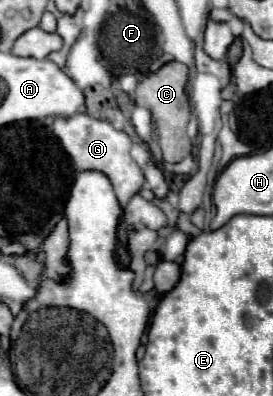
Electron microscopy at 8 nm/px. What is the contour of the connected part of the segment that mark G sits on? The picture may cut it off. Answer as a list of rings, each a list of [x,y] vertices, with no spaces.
[[[75,114],[75,116],[67,116],[67,118],[57,118],[53,122],[53,132],[61,140],[63,148],[72,158],[73,168],[99,170],[99,172],[107,174],[107,178],[111,180],[111,184],[115,188],[115,194],[117,194],[117,200],[119,200],[121,208],[125,208],[127,202],[143,186],[145,176],[143,176],[141,168],[137,166],[137,162],[129,154],[131,138],[125,132],[115,130],[109,122],[91,118],[87,114]]]

